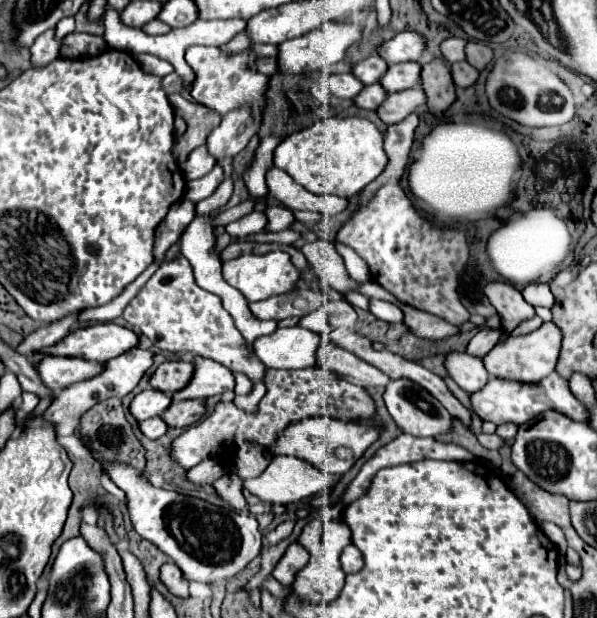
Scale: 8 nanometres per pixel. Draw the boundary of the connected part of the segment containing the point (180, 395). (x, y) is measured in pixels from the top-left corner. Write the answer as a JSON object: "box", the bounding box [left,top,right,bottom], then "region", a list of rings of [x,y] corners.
{"box":[172,358,234,400],"region":[[[194,358],[194,366],[196,370],[190,384],[184,390],[172,394],[174,400],[210,398],[224,394],[226,390],[234,390],[234,374],[226,366],[220,366],[208,358]]]}

